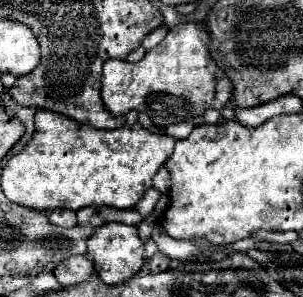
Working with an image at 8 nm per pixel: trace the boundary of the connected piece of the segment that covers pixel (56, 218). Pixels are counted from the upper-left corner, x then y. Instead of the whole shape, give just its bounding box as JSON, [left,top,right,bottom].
[49,208,77,228]

